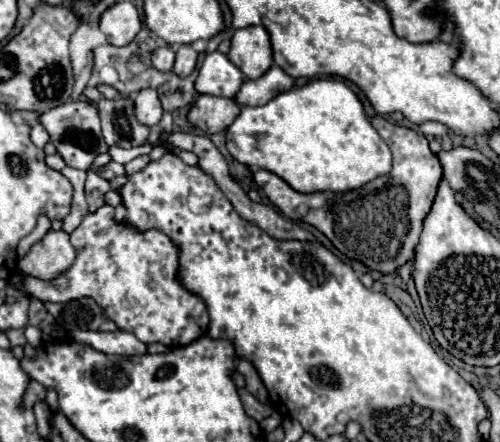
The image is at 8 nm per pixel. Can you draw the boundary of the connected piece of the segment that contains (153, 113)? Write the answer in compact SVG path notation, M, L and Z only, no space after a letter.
M142 89L134 97L134 115L142 125L156 125L162 117L162 105L158 99L158 93L154 89Z

